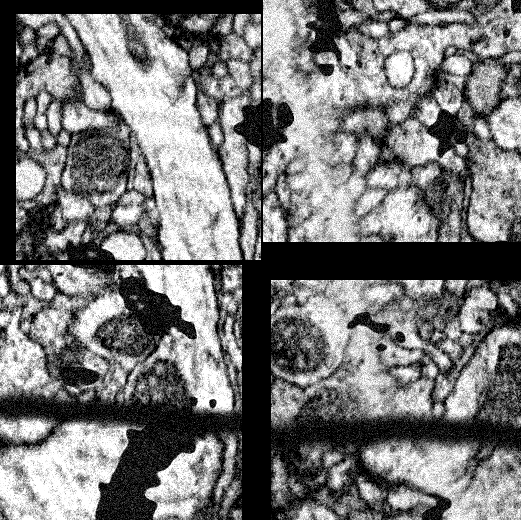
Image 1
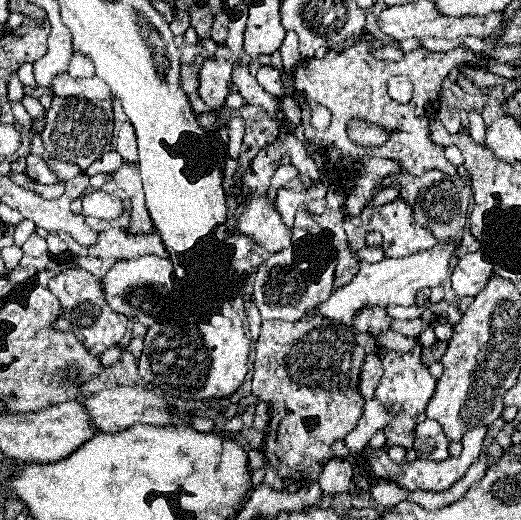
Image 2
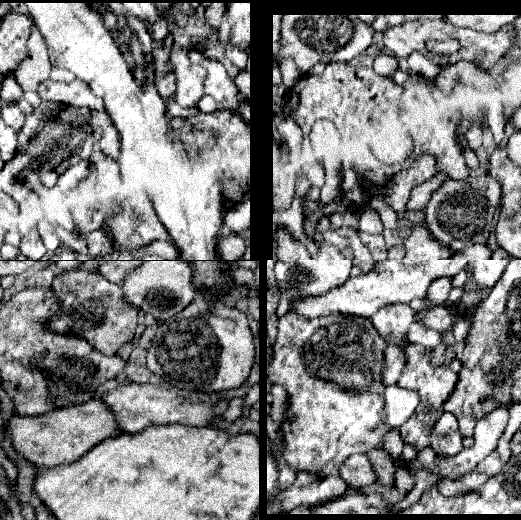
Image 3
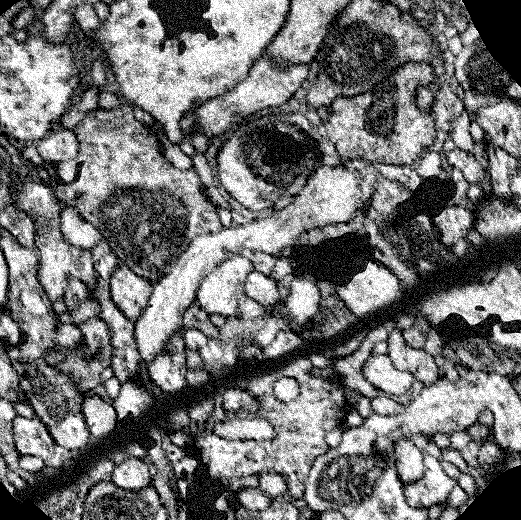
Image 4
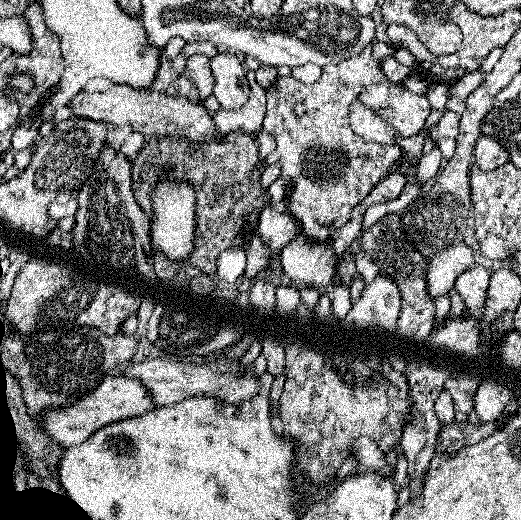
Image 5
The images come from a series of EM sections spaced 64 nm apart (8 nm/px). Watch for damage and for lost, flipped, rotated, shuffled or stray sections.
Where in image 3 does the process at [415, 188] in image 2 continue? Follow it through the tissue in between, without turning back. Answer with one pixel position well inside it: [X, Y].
[461, 213]

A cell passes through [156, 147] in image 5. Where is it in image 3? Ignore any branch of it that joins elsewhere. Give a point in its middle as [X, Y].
[216, 143]

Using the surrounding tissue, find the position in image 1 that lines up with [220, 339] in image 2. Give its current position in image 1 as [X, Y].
[203, 377]

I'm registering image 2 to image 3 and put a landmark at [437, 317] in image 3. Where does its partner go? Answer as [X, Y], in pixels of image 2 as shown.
[421, 326]

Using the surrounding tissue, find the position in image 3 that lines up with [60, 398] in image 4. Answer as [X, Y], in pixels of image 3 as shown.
[513, 297]

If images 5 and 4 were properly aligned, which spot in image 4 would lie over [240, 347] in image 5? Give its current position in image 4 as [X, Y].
[218, 152]

